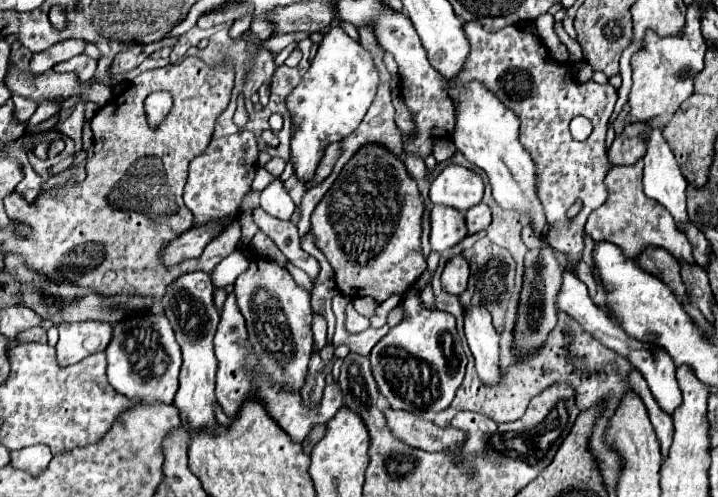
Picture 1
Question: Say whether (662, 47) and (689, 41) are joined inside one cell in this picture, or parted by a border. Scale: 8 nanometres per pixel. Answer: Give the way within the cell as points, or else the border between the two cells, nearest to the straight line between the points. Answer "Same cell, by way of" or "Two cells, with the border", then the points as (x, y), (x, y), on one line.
Same cell, by way of (675, 45)

